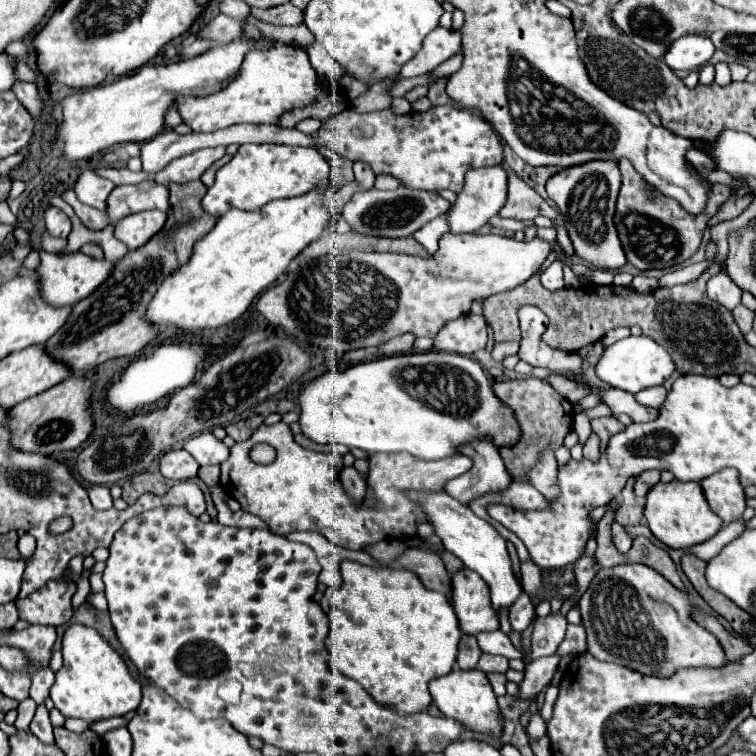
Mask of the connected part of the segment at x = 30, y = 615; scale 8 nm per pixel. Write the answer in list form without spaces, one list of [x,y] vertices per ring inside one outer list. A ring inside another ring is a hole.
[[[50,580],[34,594],[26,598],[16,598],[18,616],[28,624],[66,624],[70,620],[70,600],[74,592],[76,582]]]

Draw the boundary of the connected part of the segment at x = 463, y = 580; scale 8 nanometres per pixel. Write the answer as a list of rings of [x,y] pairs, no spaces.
[[[468,568],[452,576],[452,606],[464,634],[476,636],[500,628],[498,614],[490,604],[488,586]]]

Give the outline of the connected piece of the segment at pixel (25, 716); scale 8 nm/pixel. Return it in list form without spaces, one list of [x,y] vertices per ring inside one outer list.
[[[26,698],[24,702],[20,702],[20,706],[16,708],[18,710],[18,720],[14,722],[14,726],[18,730],[24,730],[24,732],[30,732],[30,722],[34,718],[34,712],[36,712],[36,702],[32,698]]]

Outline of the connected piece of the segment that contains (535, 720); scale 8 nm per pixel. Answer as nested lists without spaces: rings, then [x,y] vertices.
[[[538,710],[538,712],[534,712],[532,718],[530,718],[528,738],[530,738],[530,740],[538,740],[538,738],[542,738],[544,734],[546,734],[546,722],[544,722],[544,718],[540,716],[540,710]]]

